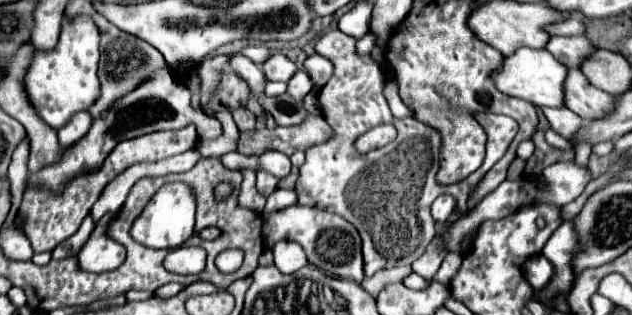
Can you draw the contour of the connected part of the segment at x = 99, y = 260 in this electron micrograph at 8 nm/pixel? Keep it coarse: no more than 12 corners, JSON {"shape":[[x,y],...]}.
{"shape":[[101,218],[79,252],[85,272],[109,272],[125,260],[125,248],[105,234]]}

